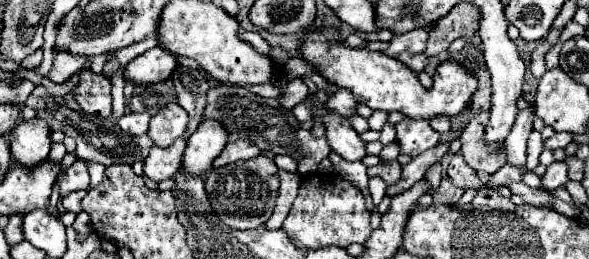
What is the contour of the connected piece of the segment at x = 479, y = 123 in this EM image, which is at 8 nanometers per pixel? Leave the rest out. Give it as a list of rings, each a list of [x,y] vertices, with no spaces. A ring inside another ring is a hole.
[[[490,112],[476,114],[462,130],[460,142],[462,142],[462,156],[470,168],[474,168],[476,172],[494,174],[506,164],[506,148],[504,148],[504,140],[496,144],[488,144],[484,140],[482,134],[488,124],[488,118]]]

